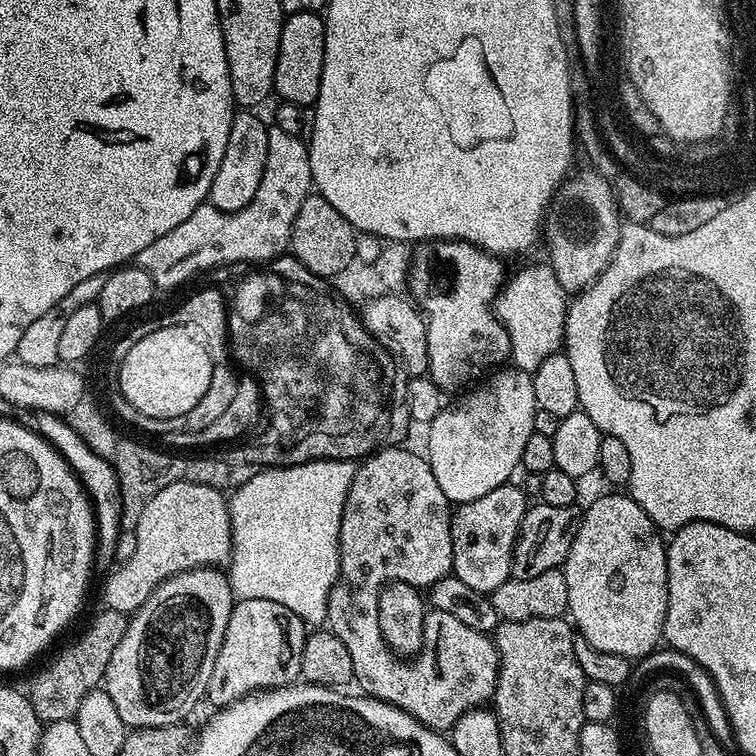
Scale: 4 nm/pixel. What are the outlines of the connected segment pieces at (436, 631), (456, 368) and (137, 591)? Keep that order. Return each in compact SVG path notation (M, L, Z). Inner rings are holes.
M408 446L399 447L381 447L372 453L357 467L354 478L350 482L350 490L346 494L346 506L342 510L342 526L340 527L340 576L334 582L334 586L330 590L330 598L328 599L328 618L327 627L338 638L342 638L342 642L346 645L346 651L350 653L350 659L354 661L354 680L358 685L359 691L366 696L373 696L379 700L390 702L394 706L398 706L402 710L406 710L414 718L418 718L427 728L433 728L435 732L444 734L454 727L458 722L458 718L462 718L462 714L469 708L478 708L487 705L489 701L495 697L496 683L498 682L498 670L500 669L500 659L498 658L498 650L496 649L493 637L491 635L479 632L478 630L470 630L470 626L466 626L462 622L458 622L458 618L453 618L451 614L438 612L435 610L425 611L424 614L424 637L422 638L422 646L420 653L409 659L407 662L401 662L396 655L384 644L384 639L380 633L378 626L378 598L380 597L380 589L386 584L392 583L393 580L398 582L406 582L410 586L421 590L431 589L443 578L449 575L452 570L452 514L453 509L450 502L446 498L446 494L442 494L442 486L438 486L438 478L434 478L434 470L429 466L427 459L423 455L420 456L416 452L411 452Z
M434 240L417 248L414 300L428 325L428 376L440 390L452 392L499 369L512 355L508 331L494 311L496 298L506 283L505 261L465 240Z
M174 482L174 486L158 490L158 494L146 502L142 518L138 518L134 539L136 545L128 561L113 567L104 584L110 595L117 595L114 604L121 610L146 602L152 591L174 574L191 568L224 566L231 561L232 527L225 493L210 486L198 486L198 482Z

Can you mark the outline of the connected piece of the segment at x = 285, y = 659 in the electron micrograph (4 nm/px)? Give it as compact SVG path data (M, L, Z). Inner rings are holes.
M266 598L237 599L230 610L230 620L226 622L218 658L214 658L207 703L216 704L212 706L233 704L250 692L297 683L302 646L308 634L304 619L294 614L294 610L282 606L282 602L270 602Z

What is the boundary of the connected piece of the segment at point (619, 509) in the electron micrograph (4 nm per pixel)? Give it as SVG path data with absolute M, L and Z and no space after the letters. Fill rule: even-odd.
M612 490L609 496L598 497L585 512L582 512L578 523L575 525L572 533L572 545L568 551L568 557L564 559L562 565L562 571L566 578L566 590L568 591L567 615L570 617L575 631L584 636L586 642L590 642L590 646L594 646L594 650L602 650L606 654L618 654L619 656L625 656L627 660L636 662L657 651L659 644L656 643L661 643L664 634L664 619L668 609L668 571L666 570L668 550L665 537L660 537L663 536L661 529L657 528L654 521L648 517L646 510L642 510L642 506L638 506L638 502L634 502L631 495L623 494L624 496L619 496L616 492L619 491Z

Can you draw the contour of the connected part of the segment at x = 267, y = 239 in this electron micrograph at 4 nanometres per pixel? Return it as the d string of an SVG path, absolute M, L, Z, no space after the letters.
M275 126L269 127L268 141L266 142L266 170L262 170L262 182L258 182L258 194L242 210L237 212L223 212L218 210L210 202L202 203L186 222L178 222L174 230L162 234L142 254L135 258L135 267L146 270L150 278L155 282L157 289L176 288L179 284L187 282L191 276L212 268L215 264L256 264L259 260L271 262L278 256L285 255L292 243L292 231L294 230L294 218L298 218L298 210L302 202L313 191L312 171L310 170L310 154L307 143L300 136L286 134Z

